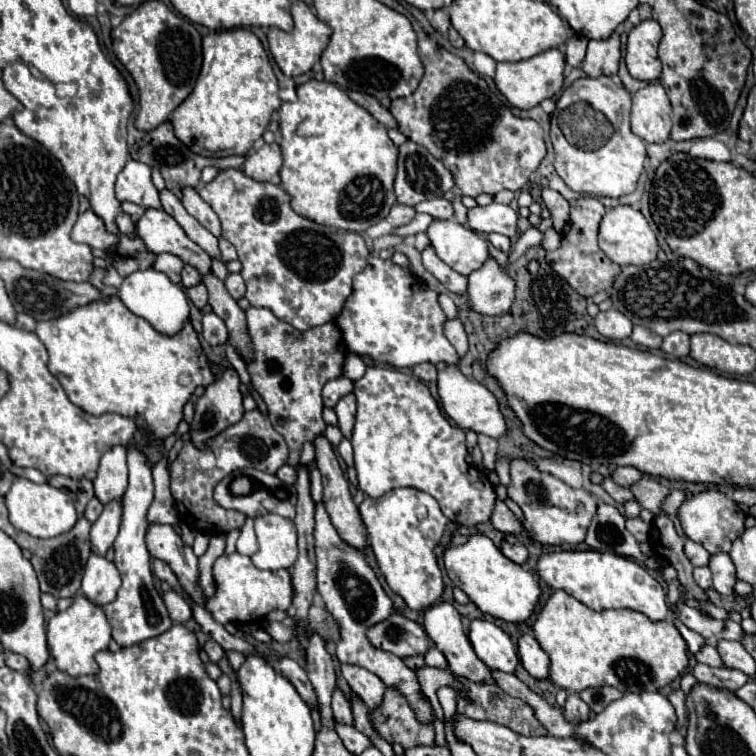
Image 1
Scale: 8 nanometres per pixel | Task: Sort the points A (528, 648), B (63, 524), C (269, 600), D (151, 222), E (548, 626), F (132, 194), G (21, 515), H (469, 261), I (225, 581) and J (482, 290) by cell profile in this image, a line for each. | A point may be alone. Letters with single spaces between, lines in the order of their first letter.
A
B G
C I
D
E
F
H
J

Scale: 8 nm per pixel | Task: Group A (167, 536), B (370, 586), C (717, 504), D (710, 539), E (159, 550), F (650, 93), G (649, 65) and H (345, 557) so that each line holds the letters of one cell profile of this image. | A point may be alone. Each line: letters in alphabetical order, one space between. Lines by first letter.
A E
B H
C D
F
G

